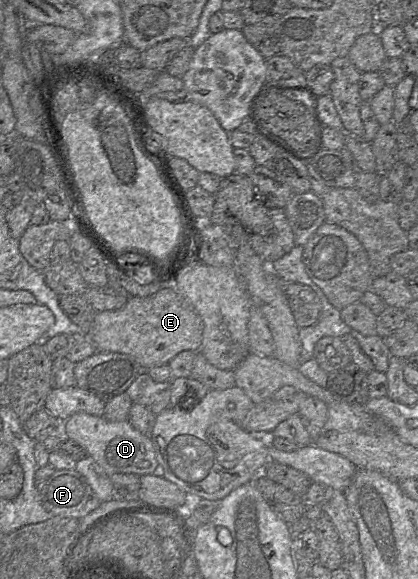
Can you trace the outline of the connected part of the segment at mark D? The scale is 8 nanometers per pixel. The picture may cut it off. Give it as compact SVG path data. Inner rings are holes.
M77 412L62 423L62 435L79 443L107 475L134 474L139 477L159 472L155 449L149 436L136 430L130 422L113 422L104 416Z

